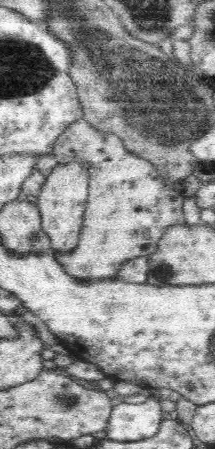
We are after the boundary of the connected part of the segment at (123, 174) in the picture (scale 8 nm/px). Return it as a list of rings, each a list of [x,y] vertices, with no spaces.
[[[79,117],[56,139],[52,153],[55,154],[58,164],[84,162],[90,168],[88,199],[78,246],[70,253],[53,252],[56,261],[64,266],[68,275],[81,281],[117,279],[118,270],[124,262],[135,257],[151,256],[168,227],[185,224],[183,181],[178,181],[178,184],[172,187],[166,187],[165,177],[159,175],[149,161],[130,153],[124,147],[123,141],[113,133],[100,133],[90,123]]]

